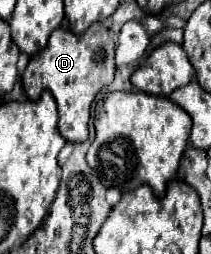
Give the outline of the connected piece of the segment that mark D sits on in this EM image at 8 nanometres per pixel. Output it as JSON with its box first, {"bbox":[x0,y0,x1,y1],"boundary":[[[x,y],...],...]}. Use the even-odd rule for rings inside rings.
{"bbox":[21,22,115,142],"boundary":[[[95,22],[83,34],[57,28],[47,46],[31,56],[21,82],[31,100],[37,100],[43,88],[51,90],[59,108],[59,132],[65,142],[85,142],[89,138],[89,116],[95,96],[113,82],[115,76],[115,42],[113,34],[101,22]]]}

